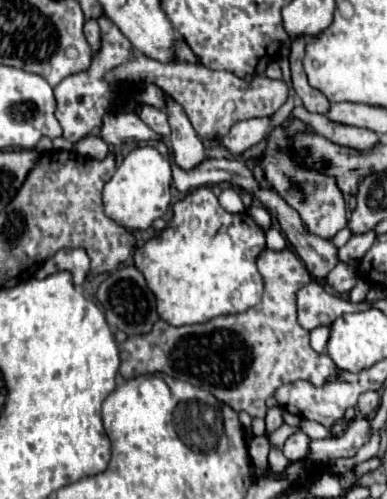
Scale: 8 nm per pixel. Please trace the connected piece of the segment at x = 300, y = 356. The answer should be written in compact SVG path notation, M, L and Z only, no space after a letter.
M266 249L258 257L258 269L264 277L264 295L262 301L248 309L242 315L226 315L216 317L202 325L184 325L184 327L172 327L166 321L158 321L148 335L128 337L120 345L120 375L124 379L132 379L146 373L166 373L170 377L188 381L208 393L212 393L222 403L230 405L234 411L246 411L250 417L264 417L266 415L266 399L274 395L274 391L290 381L296 379L308 379L314 385L326 383L334 373L336 365L326 353L316 353L310 347L310 333L302 329L296 321L296 291L310 281L310 273L304 269L300 259L286 249L286 251L270 251Z

